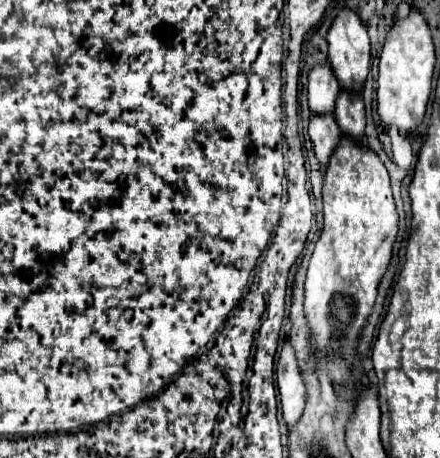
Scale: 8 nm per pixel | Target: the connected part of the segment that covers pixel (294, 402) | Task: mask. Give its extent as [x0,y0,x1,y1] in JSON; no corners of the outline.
[277,336,305,428]

